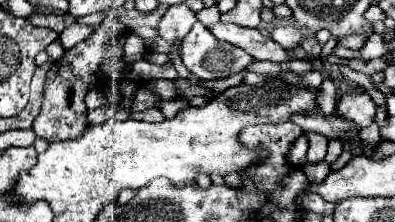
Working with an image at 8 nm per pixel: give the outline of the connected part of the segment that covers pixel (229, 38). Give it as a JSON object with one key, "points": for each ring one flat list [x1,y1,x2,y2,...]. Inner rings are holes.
{"points":[[219,23,219,25,211,27,211,33,219,41,227,41,231,45,237,45,243,51,247,51,251,57,261,59,261,61,285,63,291,59,289,53,283,51,283,47,279,47,269,35,265,37,259,29,239,29,237,25]]}

